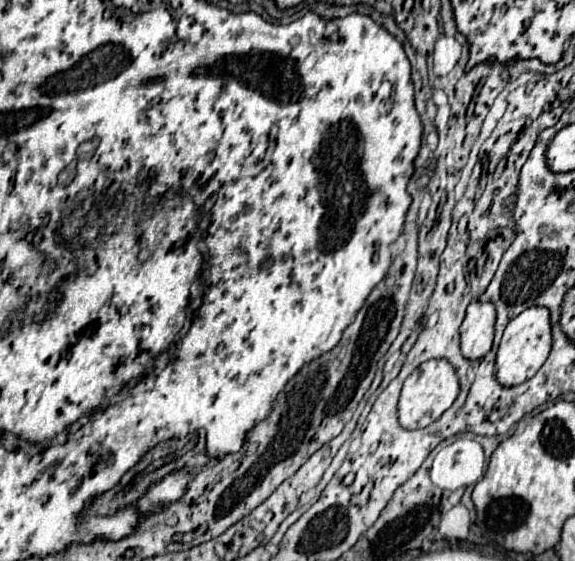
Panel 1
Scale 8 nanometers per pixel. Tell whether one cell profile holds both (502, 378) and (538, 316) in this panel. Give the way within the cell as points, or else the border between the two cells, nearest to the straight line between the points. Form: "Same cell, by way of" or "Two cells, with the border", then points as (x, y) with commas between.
Same cell, by way of (521, 336), (532, 332)

